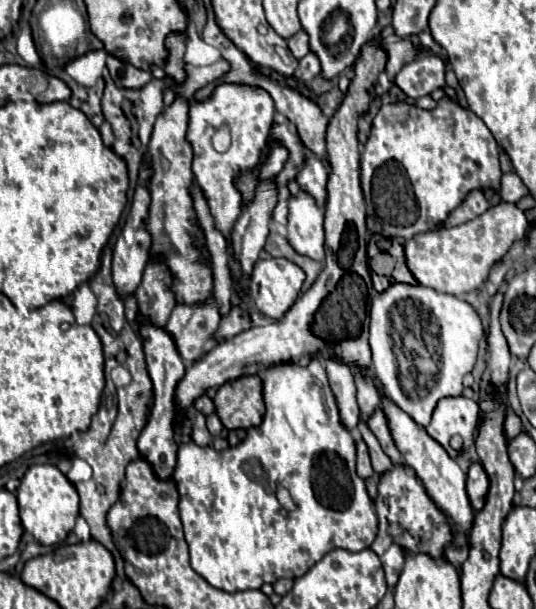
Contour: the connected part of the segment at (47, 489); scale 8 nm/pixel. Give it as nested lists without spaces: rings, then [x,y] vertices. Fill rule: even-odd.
[[[35,464],[25,472],[17,488],[17,500],[23,528],[45,546],[65,540],[65,536],[73,530],[75,520],[79,516],[79,496],[75,486],[57,466],[51,464]]]

